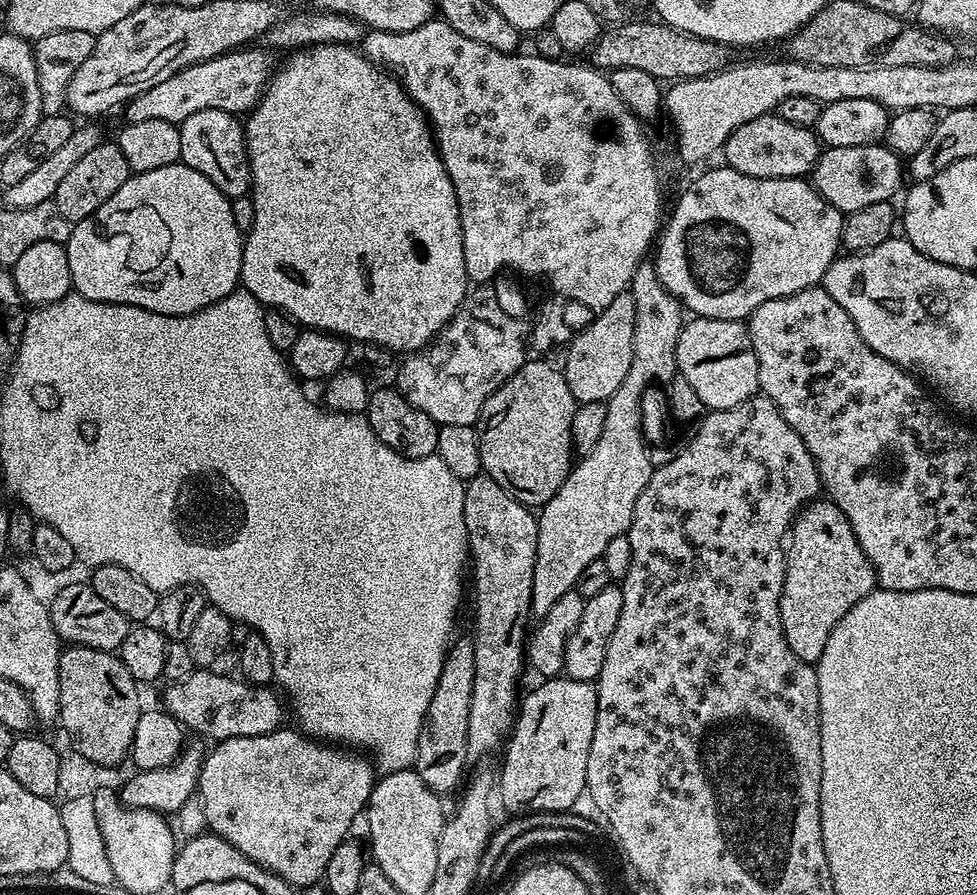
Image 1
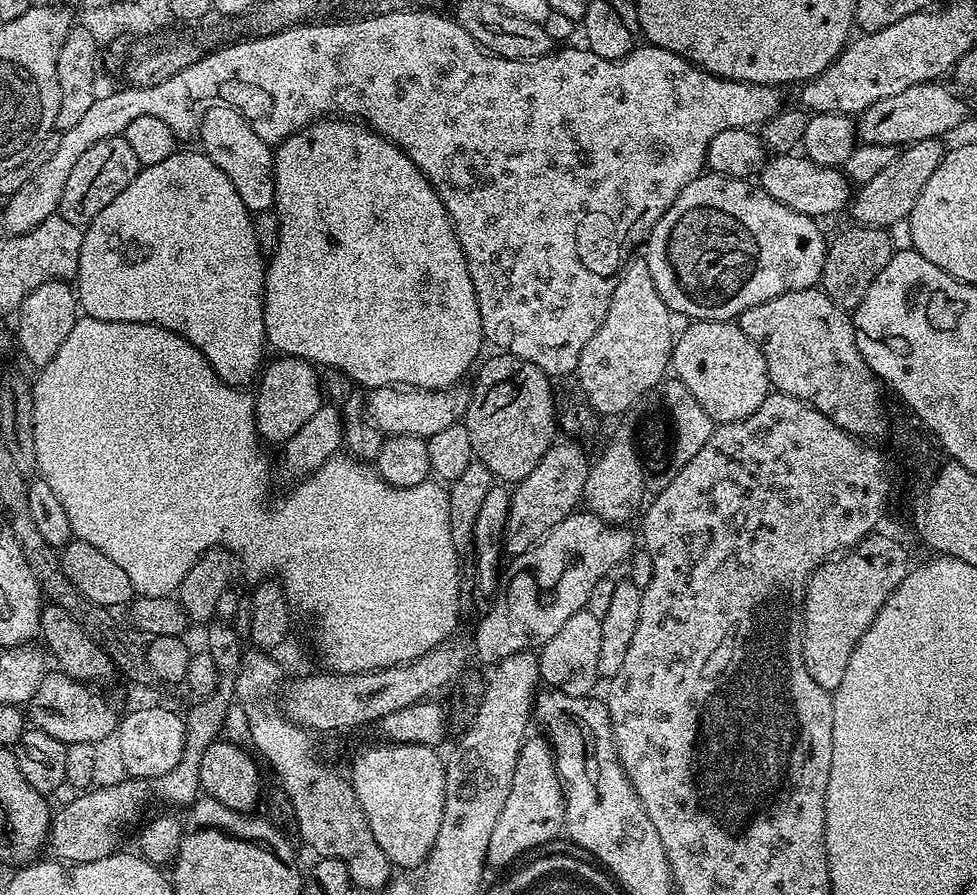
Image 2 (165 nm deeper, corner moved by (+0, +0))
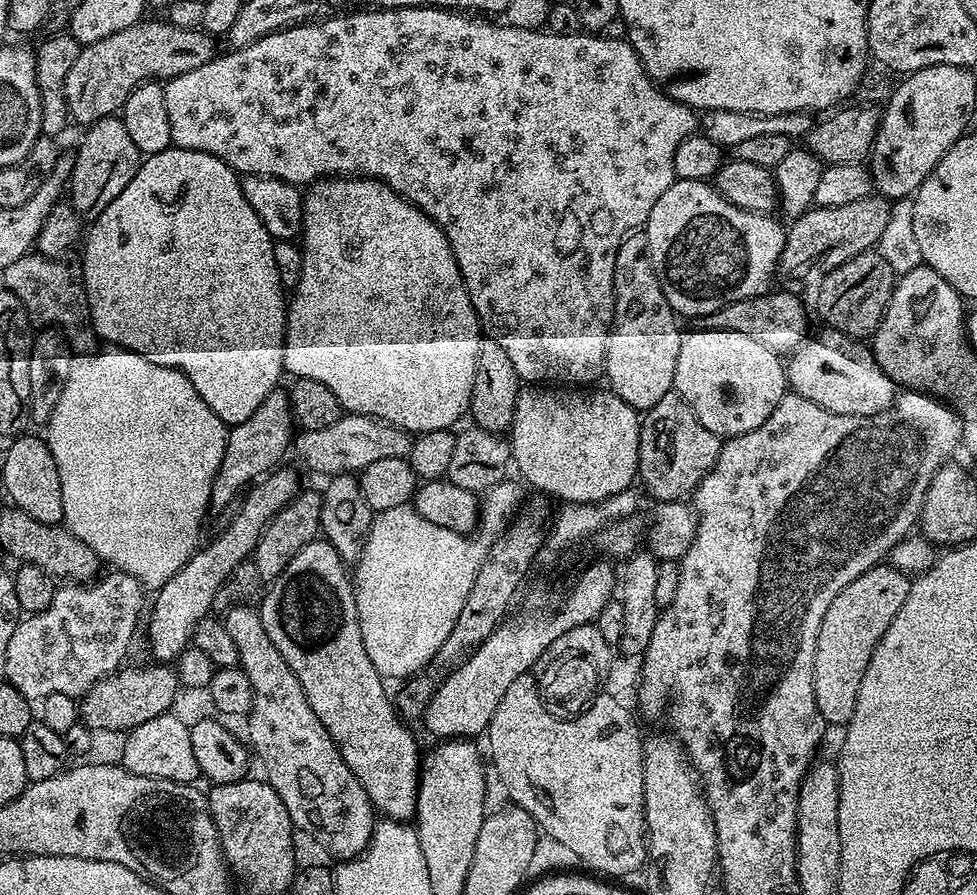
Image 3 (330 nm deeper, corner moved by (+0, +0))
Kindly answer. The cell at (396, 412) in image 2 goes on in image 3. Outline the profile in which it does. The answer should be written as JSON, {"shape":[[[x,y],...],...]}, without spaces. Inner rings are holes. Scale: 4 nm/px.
{"shape":[[[341,414],[333,425],[325,429],[301,431],[294,440],[294,452],[304,468],[312,472],[325,472],[331,478],[340,473],[359,473],[360,469],[379,462],[382,458],[405,458],[412,449],[413,437],[392,424],[372,416]]]}

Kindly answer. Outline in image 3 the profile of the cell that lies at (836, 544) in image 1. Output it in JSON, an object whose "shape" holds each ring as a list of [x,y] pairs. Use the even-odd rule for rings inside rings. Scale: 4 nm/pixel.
{"shape":[[[881,562],[854,578],[830,602],[830,610],[826,610],[822,626],[818,626],[818,642],[814,646],[814,702],[818,702],[825,725],[846,726],[854,718],[862,674],[866,674],[882,634],[894,622],[894,614],[902,610],[911,585],[912,580],[905,573],[891,563]]]}

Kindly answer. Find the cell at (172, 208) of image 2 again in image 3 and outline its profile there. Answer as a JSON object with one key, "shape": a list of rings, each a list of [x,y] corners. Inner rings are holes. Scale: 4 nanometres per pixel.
{"shape":[[[171,147],[153,156],[141,159],[140,168],[130,178],[126,190],[102,210],[95,220],[87,225],[86,235],[83,237],[84,285],[88,295],[88,309],[92,319],[92,329],[105,345],[124,348],[128,352],[142,354],[148,360],[158,362],[158,366],[177,368],[190,378],[194,390],[202,394],[202,402],[222,418],[226,425],[246,422],[266,402],[271,392],[277,391],[280,376],[284,370],[284,331],[288,321],[288,305],[286,303],[286,289],[278,278],[278,266],[274,266],[274,241],[272,235],[262,226],[258,214],[254,214],[250,202],[246,202],[246,194],[240,185],[241,177],[226,162],[216,156],[211,156],[198,150]]]}

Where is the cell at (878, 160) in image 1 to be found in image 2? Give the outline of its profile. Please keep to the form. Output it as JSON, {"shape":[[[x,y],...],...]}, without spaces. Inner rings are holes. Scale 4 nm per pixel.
{"shape":[[[803,154],[773,155],[758,173],[759,187],[778,202],[813,218],[832,216],[849,207],[854,188],[839,167],[818,166]]]}

